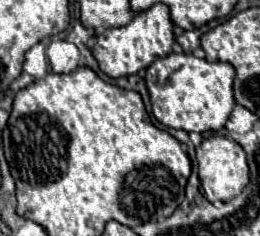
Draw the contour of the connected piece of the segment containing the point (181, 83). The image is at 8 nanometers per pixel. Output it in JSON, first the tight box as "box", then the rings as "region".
{"box":[146,54,234,132],"region":[[[170,54],[166,58],[156,58],[146,70],[146,86],[150,92],[152,114],[156,120],[168,128],[182,128],[186,132],[218,132],[224,128],[230,112],[234,110],[234,68],[226,62],[208,62],[192,54]]]}

